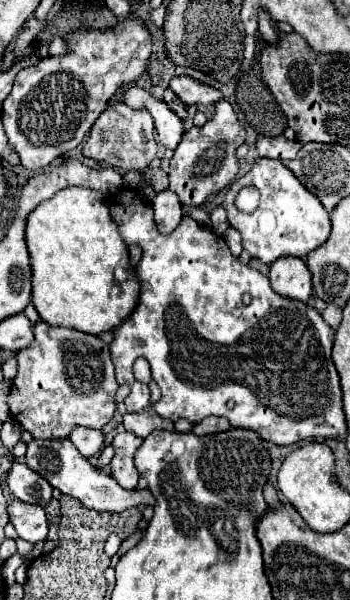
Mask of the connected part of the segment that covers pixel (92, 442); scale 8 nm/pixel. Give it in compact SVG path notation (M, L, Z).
M77 426L73 428L73 432L69 434L69 440L73 442L73 446L83 454L83 456L95 456L101 446L103 446L103 432L95 430L95 428L85 428L85 426Z

